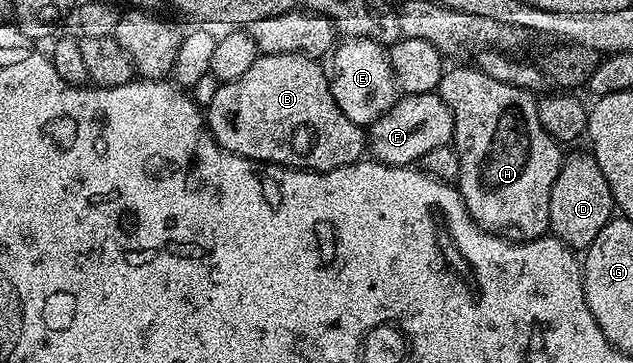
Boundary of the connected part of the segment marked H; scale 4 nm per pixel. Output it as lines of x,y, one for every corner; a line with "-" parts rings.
475,65
445,70
438,93
456,122
452,143
460,158
460,172
455,186
476,226
513,241
539,239
549,234
550,193
554,181
558,181
562,147
542,129
542,121
538,121
537,96
526,89
506,85
506,81
494,81
494,77
486,77

